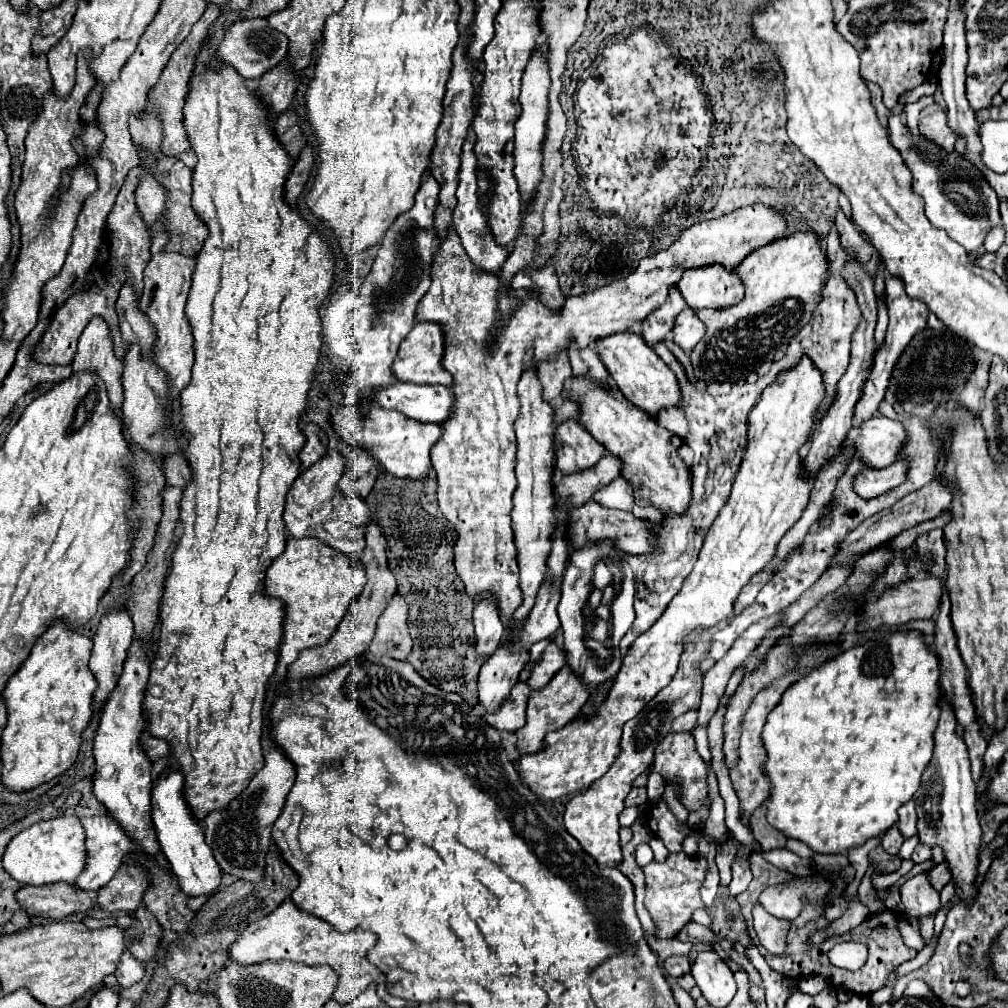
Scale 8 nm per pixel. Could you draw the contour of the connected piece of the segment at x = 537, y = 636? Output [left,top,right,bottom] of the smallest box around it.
[514,579,560,647]

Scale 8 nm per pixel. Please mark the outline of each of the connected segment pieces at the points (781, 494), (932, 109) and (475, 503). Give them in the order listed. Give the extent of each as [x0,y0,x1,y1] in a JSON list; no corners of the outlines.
[[518,357,822,799],[920,105,956,149],[416,205,786,625]]

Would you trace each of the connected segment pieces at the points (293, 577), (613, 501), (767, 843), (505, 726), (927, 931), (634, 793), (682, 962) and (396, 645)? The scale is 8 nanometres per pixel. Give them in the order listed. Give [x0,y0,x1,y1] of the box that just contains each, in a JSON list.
[[264,537,366,675],[592,477,634,511],[750,805,786,851],[486,683,530,731],[919,915,934,944],[624,787,648,807],[664,957,690,979],[368,591,412,661]]

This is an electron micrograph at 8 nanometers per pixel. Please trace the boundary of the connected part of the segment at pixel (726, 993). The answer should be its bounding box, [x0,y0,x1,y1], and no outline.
[690,951,736,1007]

